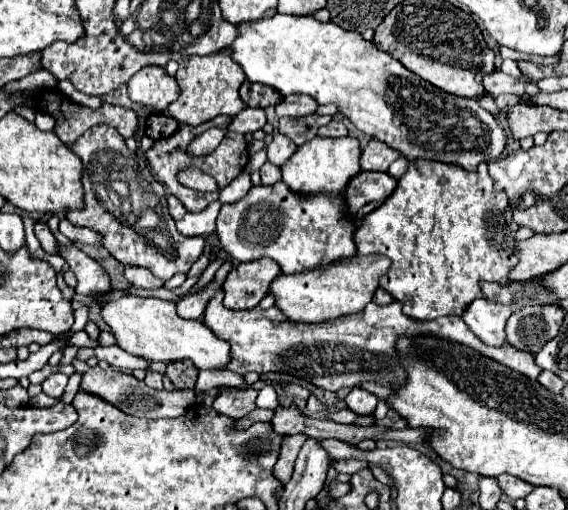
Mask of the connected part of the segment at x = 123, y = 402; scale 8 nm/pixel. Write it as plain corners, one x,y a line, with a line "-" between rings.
74,358
72,366
76,372
82,374
82,382
80,382
80,390
86,390
92,396
98,396
102,400
106,400
108,404
114,404
116,408
120,408
124,414
132,414
138,418
178,418
182,414
186,414
186,410
194,404
194,392
192,390
150,390
144,382
136,380
132,374
114,370
114,368
106,368
102,370
100,366
90,368
84,360

